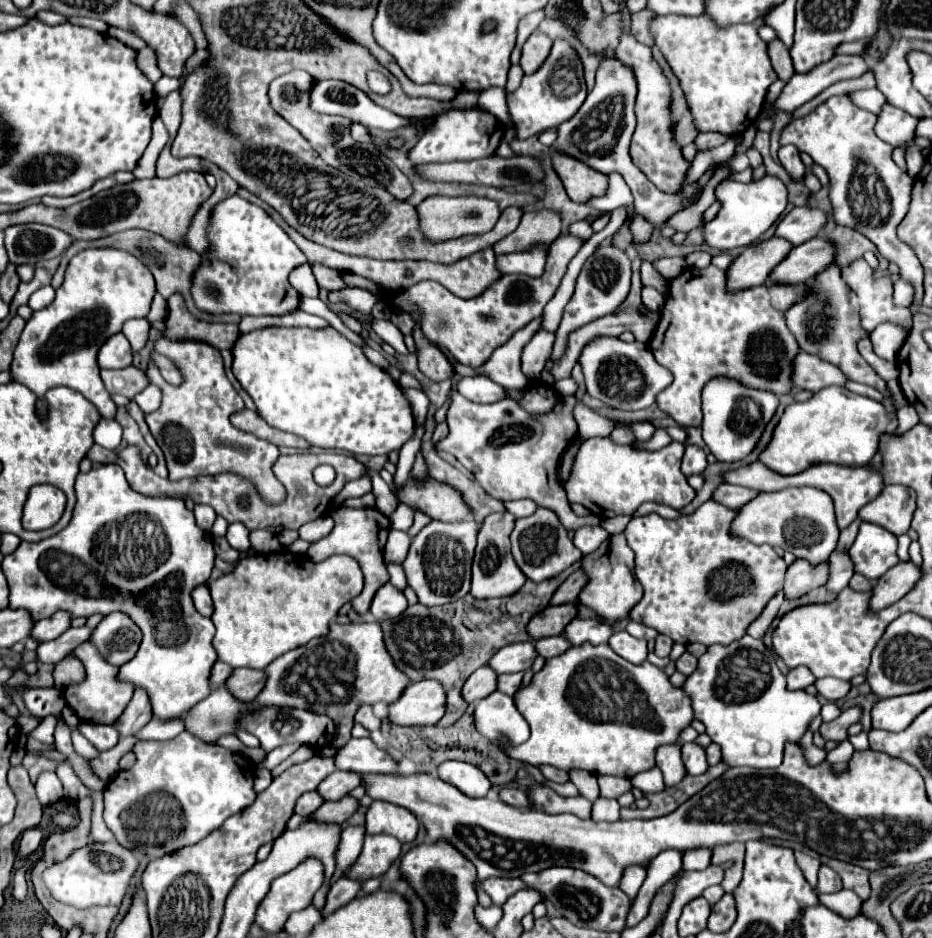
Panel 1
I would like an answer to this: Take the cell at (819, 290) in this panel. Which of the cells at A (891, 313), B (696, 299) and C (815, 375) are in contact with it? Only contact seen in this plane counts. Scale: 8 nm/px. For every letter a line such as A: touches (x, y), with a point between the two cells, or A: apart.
A: touches (856, 298)
B: touches (791, 332)
C: touches (828, 362)

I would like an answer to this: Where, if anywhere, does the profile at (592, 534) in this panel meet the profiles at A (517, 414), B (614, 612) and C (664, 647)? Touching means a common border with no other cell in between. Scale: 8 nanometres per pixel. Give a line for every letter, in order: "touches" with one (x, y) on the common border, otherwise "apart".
A: touches (587, 524)
B: touches (598, 547)
C: apart

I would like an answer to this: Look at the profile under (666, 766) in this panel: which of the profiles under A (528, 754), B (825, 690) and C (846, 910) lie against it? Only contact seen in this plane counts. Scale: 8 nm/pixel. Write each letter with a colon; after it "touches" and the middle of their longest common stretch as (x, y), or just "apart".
A: touches (659, 746)
B: apart
C: apart

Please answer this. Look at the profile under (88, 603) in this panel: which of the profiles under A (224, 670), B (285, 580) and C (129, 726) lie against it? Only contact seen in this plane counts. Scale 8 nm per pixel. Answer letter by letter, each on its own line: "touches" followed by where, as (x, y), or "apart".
A: touches (210, 673)
B: touches (213, 638)
C: touches (149, 698)

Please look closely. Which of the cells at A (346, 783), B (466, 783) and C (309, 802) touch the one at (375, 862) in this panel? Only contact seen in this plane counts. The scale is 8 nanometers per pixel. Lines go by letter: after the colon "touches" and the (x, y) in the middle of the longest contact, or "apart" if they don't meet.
A: apart
B: apart
C: apart

